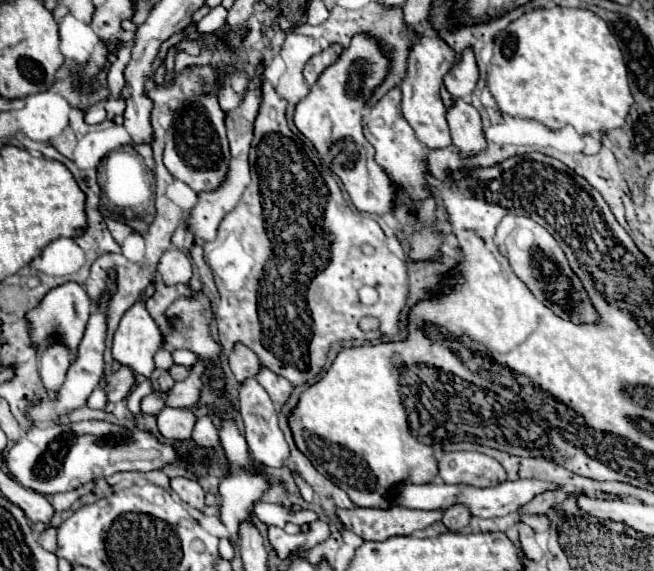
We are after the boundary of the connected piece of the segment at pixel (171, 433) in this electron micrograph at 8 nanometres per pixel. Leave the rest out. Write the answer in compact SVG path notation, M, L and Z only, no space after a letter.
M163 407L157 413L157 427L159 433L167 441L187 441L191 437L195 425L195 415L191 409L173 409Z

